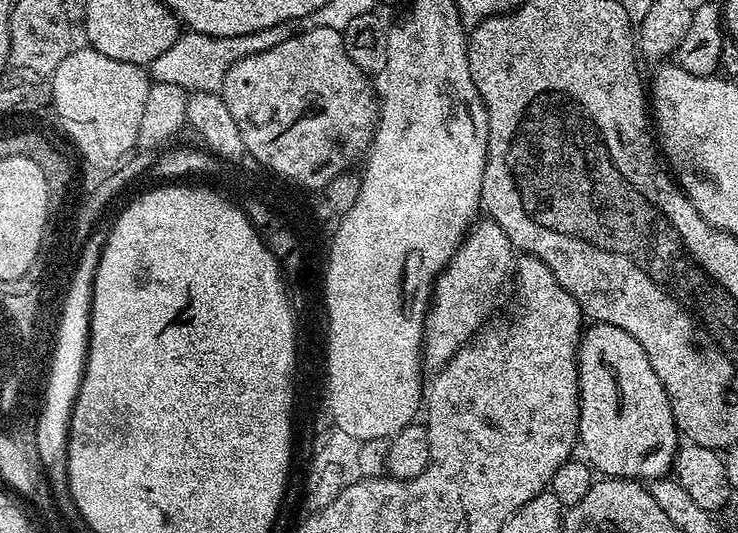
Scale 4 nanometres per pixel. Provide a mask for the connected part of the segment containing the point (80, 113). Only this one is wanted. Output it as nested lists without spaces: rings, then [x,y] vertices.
[[[76,46],[70,55],[62,58],[62,66],[58,66],[50,81],[54,112],[101,127],[102,136],[109,144],[108,153],[123,155],[137,146],[138,125],[150,87],[149,73],[141,65],[118,62],[118,58],[106,58],[106,54],[93,48]]]

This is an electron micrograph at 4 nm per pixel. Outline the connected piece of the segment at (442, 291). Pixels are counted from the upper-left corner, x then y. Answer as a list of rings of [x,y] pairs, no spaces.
[[[484,218],[464,237],[459,250],[436,279],[428,317],[424,320],[422,364],[425,369],[439,370],[463,344],[481,328],[500,300],[504,283],[514,272],[514,249],[510,238],[494,221]]]

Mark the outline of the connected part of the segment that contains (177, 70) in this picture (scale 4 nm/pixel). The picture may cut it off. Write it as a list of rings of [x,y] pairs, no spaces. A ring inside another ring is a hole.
[[[291,23],[270,26],[266,30],[254,30],[252,34],[237,36],[211,36],[201,32],[185,31],[170,46],[170,50],[158,54],[150,66],[150,76],[155,83],[173,84],[183,88],[185,93],[198,91],[219,93],[226,70],[234,66],[242,58],[250,54],[258,54],[262,50],[270,50],[270,46],[278,46],[278,42],[286,42],[286,38],[294,35]]]

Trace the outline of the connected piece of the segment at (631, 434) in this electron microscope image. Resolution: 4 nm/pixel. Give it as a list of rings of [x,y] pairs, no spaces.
[[[593,323],[581,337],[576,369],[580,375],[578,444],[581,449],[584,447],[583,459],[604,478],[651,482],[667,477],[673,471],[682,437],[676,430],[670,398],[642,346],[618,326]]]

